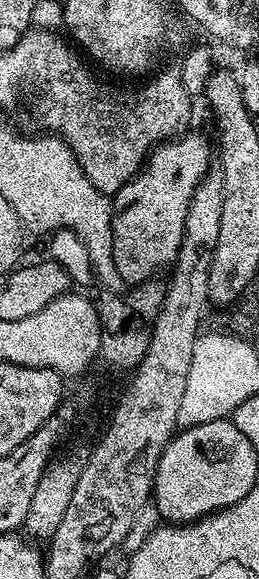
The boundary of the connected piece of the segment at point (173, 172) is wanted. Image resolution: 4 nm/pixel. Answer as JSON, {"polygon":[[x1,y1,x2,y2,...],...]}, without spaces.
{"polygon":[[192,131,155,145,135,178,114,194,112,257,125,285,149,283,155,272,171,269,176,262,192,195,209,175,208,159,214,156,213,145,208,145,207,138]]}

